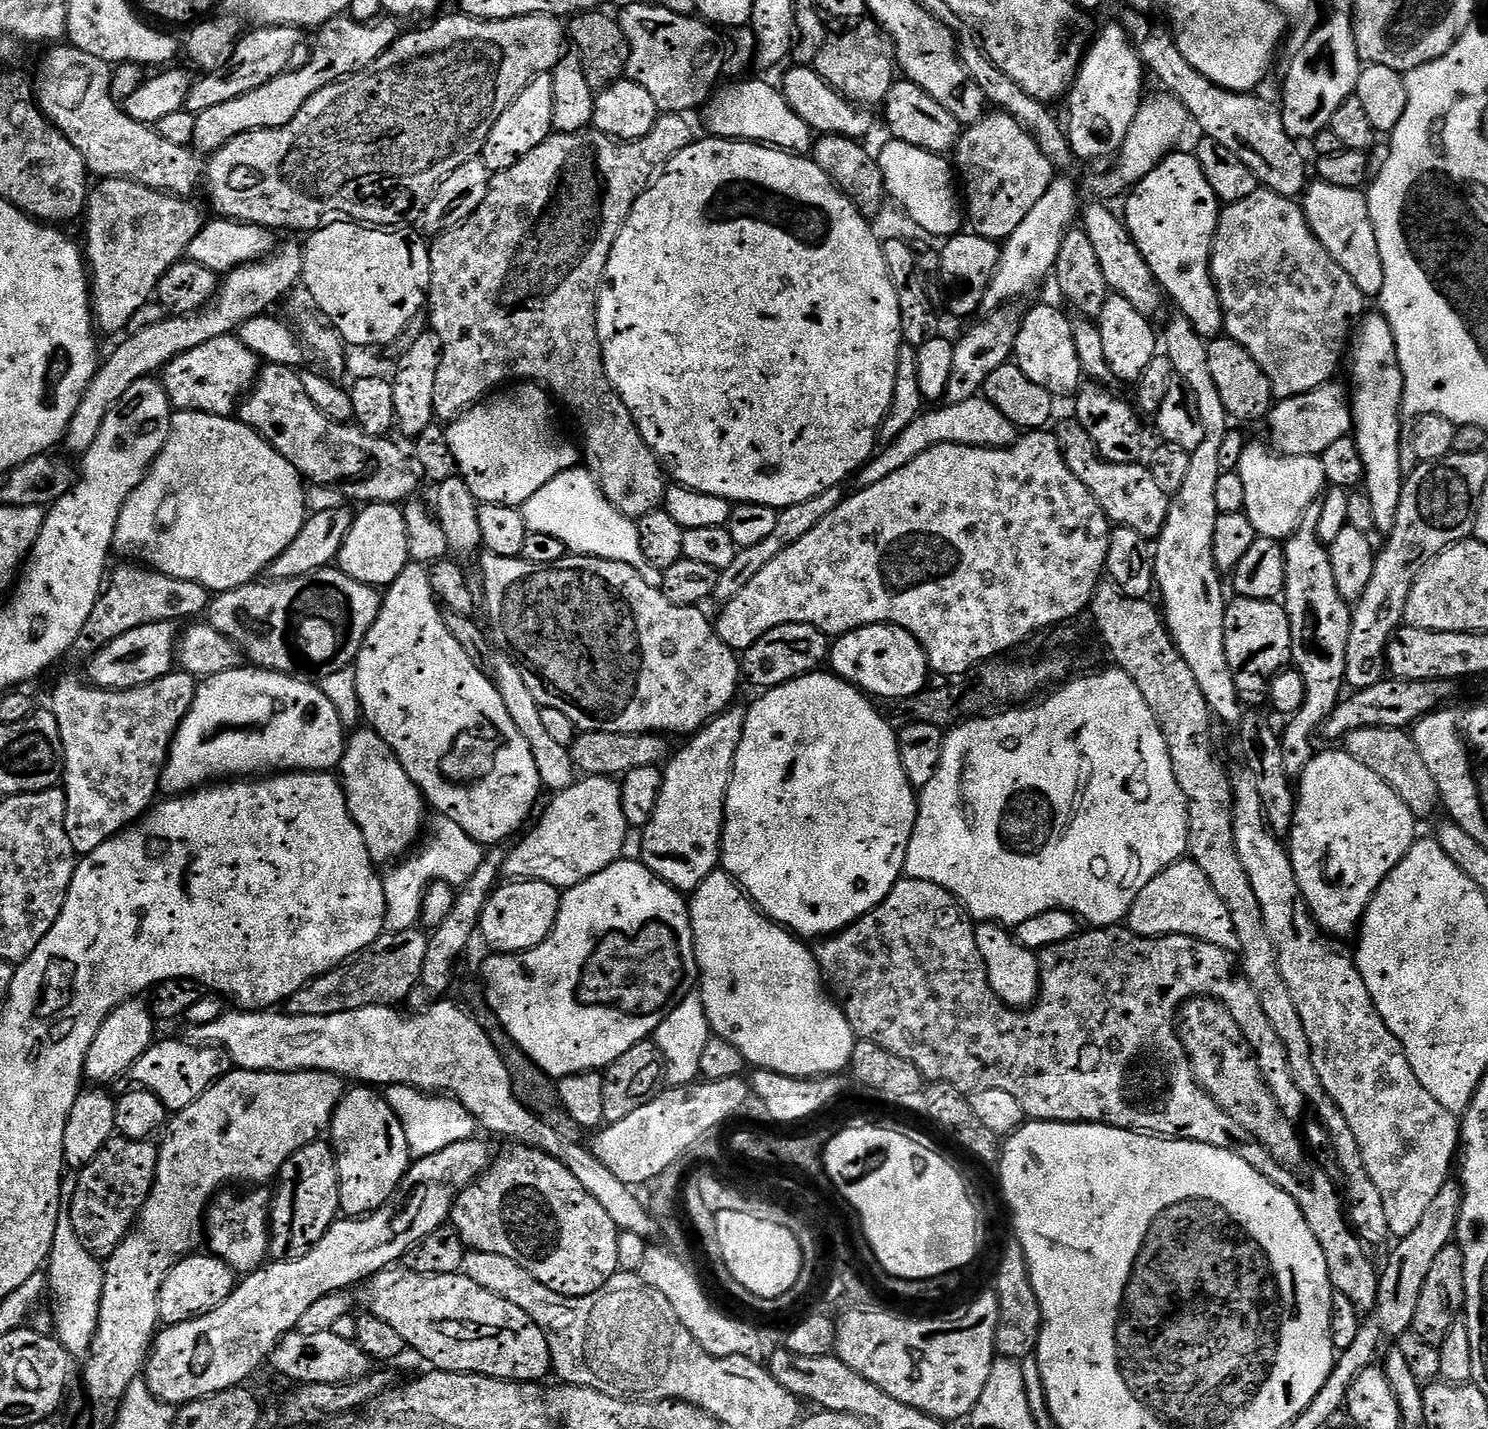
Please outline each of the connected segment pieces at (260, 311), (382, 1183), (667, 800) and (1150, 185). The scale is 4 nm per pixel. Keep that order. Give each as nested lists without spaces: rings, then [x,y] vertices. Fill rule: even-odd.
[[[299,243],[283,244],[255,264],[243,264],[241,268],[227,273],[221,279],[212,303],[200,311],[192,312],[189,316],[168,314],[163,317],[165,320],[156,320],[138,329],[133,336],[125,335],[125,340],[105,360],[103,357],[97,367],[82,402],[78,402],[78,410],[74,410],[74,418],[70,418],[63,447],[77,454],[88,452],[94,438],[98,438],[98,430],[102,430],[102,422],[106,422],[106,414],[118,406],[122,394],[126,394],[134,382],[159,373],[174,358],[186,354],[186,350],[194,350],[214,338],[239,333],[242,325],[265,315],[295,284],[297,287],[304,274],[304,250]]]
[[[372,1086],[349,1087],[332,1116],[330,1143],[338,1162],[340,1210],[348,1218],[376,1212],[399,1190],[408,1173],[406,1130],[402,1130],[402,1122],[390,1110],[387,1099],[376,1092],[379,1091]]]
[[[740,706],[728,708],[695,733],[685,743],[689,744],[663,765],[664,781],[658,794],[658,806],[654,806],[654,814],[642,830],[640,860],[681,894],[695,892],[721,863],[724,803],[745,726],[745,709]]]
[[[1180,151],[1169,152],[1155,170],[1135,185],[1134,191],[1127,197],[1128,205],[1124,208],[1122,219],[1128,225],[1128,232],[1134,238],[1142,258],[1146,258],[1146,266],[1150,266],[1154,278],[1160,283],[1163,295],[1167,299],[1169,296],[1176,303],[1175,311],[1186,317],[1190,326],[1194,326],[1205,341],[1211,342],[1224,332],[1224,311],[1210,271],[1212,239],[1220,221],[1222,201],[1214,194],[1210,182],[1206,182],[1206,174],[1202,174],[1202,166],[1198,166],[1195,155],[1191,151]]]

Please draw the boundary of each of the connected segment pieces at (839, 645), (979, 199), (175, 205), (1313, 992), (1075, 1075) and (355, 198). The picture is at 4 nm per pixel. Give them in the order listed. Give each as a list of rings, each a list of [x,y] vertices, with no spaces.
[[[871,624],[835,637],[830,648],[830,668],[847,684],[852,684],[869,697],[881,696],[891,702],[924,691],[930,675],[930,665],[918,638],[897,624]]]
[[[999,110],[989,111],[976,124],[967,125],[961,131],[954,149],[954,172],[962,185],[962,200],[966,205],[966,220],[971,231],[987,240],[1003,242],[1007,240],[1022,218],[1034,210],[1034,205],[1041,200],[1042,194],[1051,186],[1054,179],[1054,166],[1046,154],[1040,152],[1036,139],[1024,129],[1010,114]]]
[[[109,176],[101,179],[100,184],[91,189],[88,193],[88,202],[86,205],[86,215],[83,217],[82,225],[84,224],[84,240],[82,239],[83,247],[86,249],[86,267],[90,273],[90,291],[92,294],[92,314],[94,324],[101,333],[104,332],[120,332],[123,333],[128,323],[143,310],[148,304],[148,299],[151,301],[156,294],[156,287],[162,278],[162,274],[166,274],[166,270],[170,270],[170,266],[174,266],[179,260],[185,259],[190,242],[194,242],[194,238],[204,228],[206,223],[206,215],[195,204],[195,199],[181,198],[174,196],[170,192],[156,192],[152,188],[142,186],[137,180],[127,180],[121,176]]]
[[[1238,766],[1231,769],[1230,775],[1234,798],[1234,846],[1238,846],[1238,858],[1242,858],[1246,874],[1250,874],[1250,886],[1254,886],[1254,895],[1262,906],[1262,918],[1266,918],[1266,930],[1270,934],[1270,942],[1274,942],[1286,990],[1290,990],[1290,998],[1294,998],[1302,1026],[1306,1026],[1306,1038],[1310,1038],[1310,1050],[1314,1054],[1314,1070],[1318,1070],[1318,1078],[1322,1078],[1326,1094],[1338,1102],[1338,1110],[1342,1110],[1350,1131],[1354,1138],[1358,1138],[1358,1146],[1362,1146],[1362,1162],[1366,1162],[1370,1179],[1382,1193],[1393,1237],[1405,1236],[1416,1229],[1418,1222],[1422,1222],[1430,1202],[1438,1198],[1438,1190],[1442,1190],[1450,1178],[1451,1172],[1448,1171],[1451,1168],[1453,1171],[1460,1142],[1460,1120],[1457,1113],[1446,1110],[1446,1106],[1442,1106],[1442,1102],[1438,1102],[1438,1098],[1434,1098],[1434,1094],[1418,1082],[1414,1070],[1410,1070],[1406,1050],[1402,1042],[1390,1034],[1386,1022],[1382,1022],[1370,998],[1370,990],[1366,990],[1366,982],[1362,982],[1355,959],[1349,953],[1347,956],[1342,949],[1335,948],[1332,945],[1335,943],[1320,931],[1298,886],[1289,849],[1277,839],[1264,817],[1261,795],[1250,770]]]
[[[901,878],[890,890],[890,894],[886,894],[886,898],[874,910],[870,910],[862,918],[858,918],[848,928],[844,928],[841,932],[837,932],[827,938],[819,941],[820,945],[815,945],[814,951],[816,953],[816,961],[820,967],[820,975],[824,977],[825,985],[830,989],[831,995],[835,997],[841,1008],[844,1010],[844,1017],[850,1022],[852,1033],[859,1039],[869,1040],[878,1046],[882,1046],[882,1050],[890,1050],[890,1054],[898,1054],[898,1058],[906,1058],[910,1062],[914,1062],[914,1066],[918,1066],[920,1071],[924,1074],[925,1081],[939,1082],[942,1084],[953,1084],[959,1092],[971,1094],[978,1090],[986,1090],[987,1088],[997,1088],[998,1090],[1007,1090],[1009,1094],[1014,1094],[1014,1098],[1018,1098],[1018,1103],[1021,1104],[1025,1117],[1032,1120],[1058,1120],[1061,1122],[1083,1122],[1085,1124],[1109,1124],[1112,1128],[1127,1128],[1129,1132],[1142,1132],[1154,1136],[1163,1136],[1173,1140],[1193,1140],[1194,1142],[1202,1142],[1210,1146],[1218,1146],[1230,1150],[1234,1154],[1238,1154],[1246,1162],[1250,1162],[1250,1166],[1254,1166],[1254,1170],[1258,1170],[1266,1178],[1270,1178],[1270,1182],[1274,1182],[1274,1186],[1278,1186],[1282,1190],[1286,1190],[1286,1194],[1290,1194],[1290,1198],[1294,1198],[1294,1202],[1302,1210],[1302,1214],[1306,1218],[1306,1222],[1310,1226],[1310,1230],[1314,1234],[1314,1238],[1318,1238],[1318,1246],[1322,1246],[1322,1254],[1326,1258],[1326,1270],[1328,1277],[1332,1283],[1333,1289],[1342,1294],[1346,1294],[1346,1298],[1350,1298],[1350,1302],[1354,1302],[1354,1306],[1361,1312],[1367,1314],[1371,1312],[1372,1307],[1378,1302],[1378,1286],[1380,1285],[1380,1273],[1377,1265],[1374,1263],[1373,1257],[1370,1255],[1367,1248],[1364,1247],[1363,1242],[1358,1239],[1355,1232],[1352,1231],[1351,1223],[1346,1215],[1345,1205],[1342,1203],[1342,1192],[1336,1184],[1319,1168],[1318,1165],[1312,1161],[1310,1153],[1304,1149],[1304,1144],[1300,1141],[1300,1132],[1296,1129],[1296,1124],[1287,1116],[1286,1113],[1280,1109],[1280,1104],[1276,1101],[1276,1096],[1272,1093],[1272,1088],[1268,1085],[1268,1080],[1264,1076],[1288,1076],[1288,1059],[1284,1053],[1282,1042],[1278,1038],[1278,1034],[1274,1034],[1274,1026],[1270,1026],[1269,1020],[1266,1019],[1266,1014],[1262,1014],[1262,1002],[1258,1002],[1258,994],[1254,994],[1254,990],[1244,979],[1243,975],[1238,974],[1237,969],[1234,967],[1233,957],[1224,948],[1214,946],[1210,942],[1202,942],[1198,938],[1190,938],[1189,936],[1139,936],[1131,932],[1126,926],[1109,926],[1107,928],[1093,927],[1091,930],[1081,931],[1079,934],[1071,936],[1066,942],[1058,942],[1054,946],[1046,946],[1039,949],[1038,955],[1040,958],[1040,992],[1036,996],[1036,1002],[1031,1008],[1023,1010],[1013,1010],[1010,1005],[1003,1004],[998,998],[998,994],[994,994],[994,990],[988,985],[988,971],[982,962],[982,954],[978,954],[976,949],[976,929],[974,921],[971,916],[964,910],[963,904],[960,903],[956,897],[951,896],[949,892],[942,886],[938,886],[934,882],[922,882],[921,880],[909,880]]]
[[[455,14],[456,16],[444,16],[441,20],[433,22],[429,28],[420,28],[417,32],[405,31],[400,39],[387,48],[374,63],[366,70],[349,76],[347,80],[339,80],[337,84],[326,86],[286,126],[281,128],[257,128],[255,132],[243,132],[238,134],[226,146],[222,146],[217,152],[207,157],[208,165],[204,168],[204,184],[208,187],[208,196],[212,204],[217,208],[221,217],[229,220],[238,220],[241,224],[257,224],[269,230],[276,228],[293,228],[296,232],[311,234],[321,227],[322,219],[340,217],[353,222],[379,226],[389,230],[397,226],[408,226],[411,220],[419,221],[424,215],[430,198],[436,193],[436,185],[447,178],[451,172],[458,170],[466,162],[477,159],[483,153],[486,138],[490,138],[490,130],[494,130],[494,122],[526,90],[526,86],[534,78],[538,78],[547,72],[553,72],[558,62],[566,55],[566,28],[557,17],[554,16],[519,16],[509,20],[475,20],[473,16]]]

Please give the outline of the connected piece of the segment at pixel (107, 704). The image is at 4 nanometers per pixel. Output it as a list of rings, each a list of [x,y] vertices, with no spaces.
[[[174,670],[158,678],[158,682],[121,692],[89,686],[83,679],[80,680],[58,681],[52,692],[50,710],[58,722],[58,734],[62,734],[66,834],[77,857],[83,858],[98,850],[102,842],[135,825],[157,803],[156,792],[161,791],[160,775],[164,773],[174,734],[194,702],[198,680],[188,672]]]

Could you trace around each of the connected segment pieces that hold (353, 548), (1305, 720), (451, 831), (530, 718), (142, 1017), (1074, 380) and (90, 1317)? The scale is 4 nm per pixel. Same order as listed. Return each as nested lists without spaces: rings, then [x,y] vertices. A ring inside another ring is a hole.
[[[364,504],[361,509],[355,513],[346,542],[342,542],[338,567],[350,578],[384,590],[396,581],[398,574],[402,574],[410,562],[404,513],[394,504]]]
[[[1322,499],[1314,501],[1306,510],[1302,522],[1292,535],[1283,541],[1286,558],[1286,586],[1282,603],[1290,622],[1292,639],[1291,663],[1304,679],[1304,701],[1287,721],[1280,736],[1282,761],[1292,778],[1312,760],[1312,739],[1323,729],[1326,718],[1336,709],[1346,688],[1346,642],[1350,642],[1352,608],[1349,601],[1338,594],[1334,582],[1334,569],[1330,566],[1330,554],[1318,538],[1318,520],[1322,518]]]
[[[443,818],[437,819],[437,824],[432,828],[432,837],[415,849],[414,854],[409,854],[395,866],[387,869],[383,877],[384,882],[384,927],[387,931],[410,930],[417,927],[416,919],[424,908],[424,891],[431,884],[441,880],[444,884],[459,886],[465,884],[472,877],[474,870],[482,866],[486,855],[485,845],[479,844],[458,822],[450,822]]]
[[[511,658],[504,660],[497,659],[494,664],[494,683],[498,694],[502,694],[502,702],[506,706],[506,711],[510,713],[510,718],[514,726],[518,726],[518,734],[526,738],[528,752],[534,754],[534,766],[538,766],[538,778],[545,789],[549,788],[549,793],[555,794],[566,790],[571,784],[575,784],[578,779],[578,773],[569,746],[560,745],[554,737],[547,732],[542,723],[542,714],[540,713],[541,705],[530,694],[526,687],[526,682],[522,679],[522,670]]]
[[[133,998],[125,1004],[118,1004],[102,1022],[98,1034],[94,1034],[94,1042],[90,1042],[90,1054],[86,1054],[84,1075],[93,1085],[108,1086],[111,1080],[127,1077],[129,1070],[146,1054],[157,1035],[157,1021],[152,1015],[151,1007],[143,999]]]
[[[1040,304],[1029,312],[1025,311],[1020,322],[1014,363],[1020,367],[1022,374],[1026,374],[1026,378],[1038,382],[1038,386],[1046,386],[1046,390],[1056,398],[1071,397],[1082,384],[1073,327],[1071,319],[1068,321],[1058,309],[1051,308],[1048,304]]]
[[[71,1195],[60,1198],[58,1226],[54,1226],[54,1242],[46,1265],[47,1287],[56,1295],[56,1316],[54,1315],[54,1335],[63,1344],[69,1357],[87,1353],[93,1346],[96,1324],[99,1322],[100,1303],[102,1302],[102,1282],[104,1266],[97,1257],[88,1253],[86,1246],[78,1239],[74,1222],[70,1222]]]

